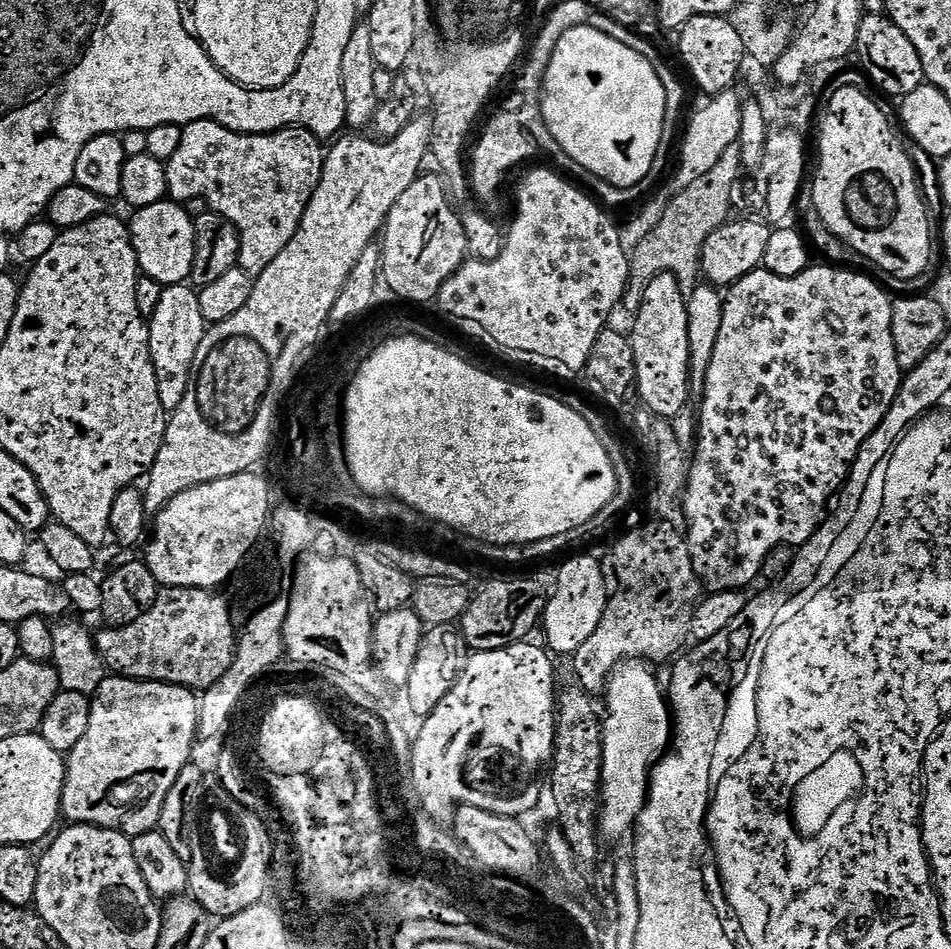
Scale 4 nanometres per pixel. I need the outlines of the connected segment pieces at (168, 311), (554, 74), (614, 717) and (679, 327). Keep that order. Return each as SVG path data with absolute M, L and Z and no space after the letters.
M187 283L169 284L165 287L162 298L158 298L158 310L154 310L147 321L148 345L158 378L158 398L168 414L177 408L186 394L194 354L198 354L198 346L206 331L202 306L198 306L199 297L199 291Z
M586 26L562 34L544 75L540 109L557 149L564 156L574 158L578 166L590 170L590 174L619 188L633 188L648 177L658 150L665 143L664 119L670 112L666 90L662 82L658 82L654 66L650 66L642 54L630 50L630 46L622 46L622 42L614 42L614 38Z
M629 658L608 677L608 721L605 719L602 724L598 797L598 831L605 841L627 841L633 835L636 820L648 799L648 777L652 774L652 765L668 751L674 735L674 721L665 689L651 670L647 663Z
M668 272L658 274L646 286L638 300L635 309L636 321L632 324L630 339L634 350L634 362L636 363L636 392L639 403L645 406L653 415L675 416L683 412L690 404L690 393L688 391L688 367L690 366L690 334L688 333L688 313L690 309L686 297L676 284L676 279Z

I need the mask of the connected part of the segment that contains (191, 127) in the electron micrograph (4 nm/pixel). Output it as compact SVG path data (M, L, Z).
M199 120L183 125L182 146L174 153L174 158L166 162L166 182L168 196L173 201L201 196L211 211L222 214L236 227L240 235L240 262L238 267L255 278L286 250L286 242L294 238L302 214L322 178L326 148L321 137L308 128L293 126L281 128L279 132L263 132L252 136L248 132L235 132L222 126L216 120Z

